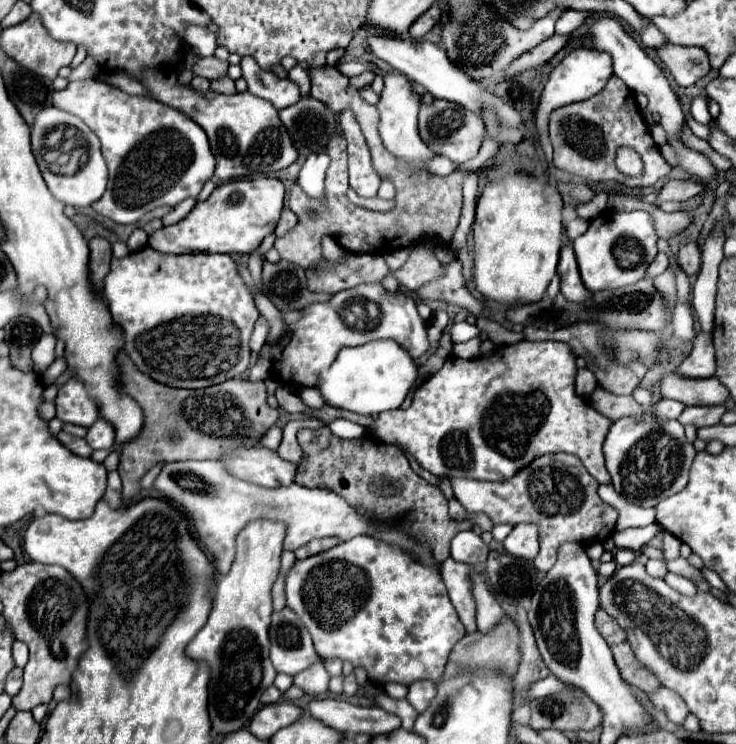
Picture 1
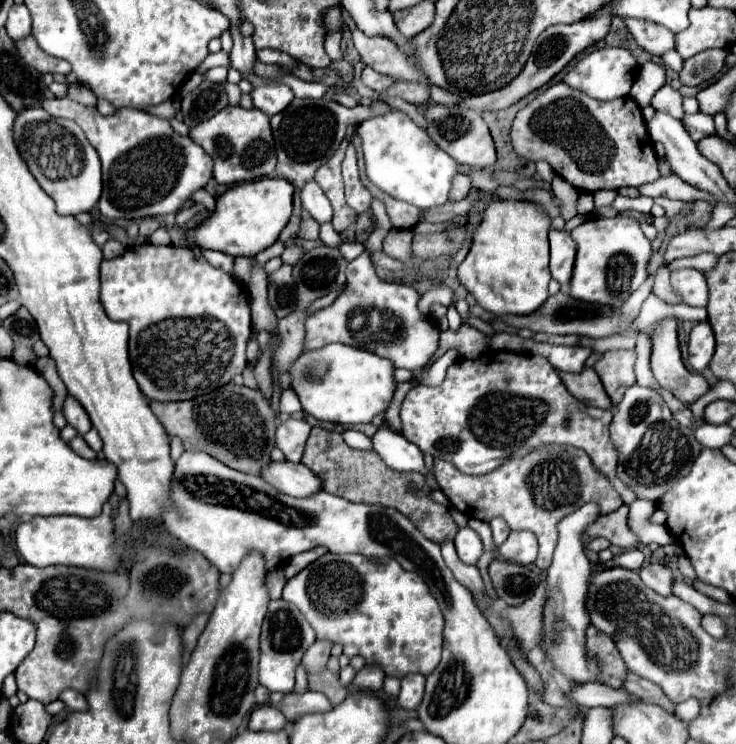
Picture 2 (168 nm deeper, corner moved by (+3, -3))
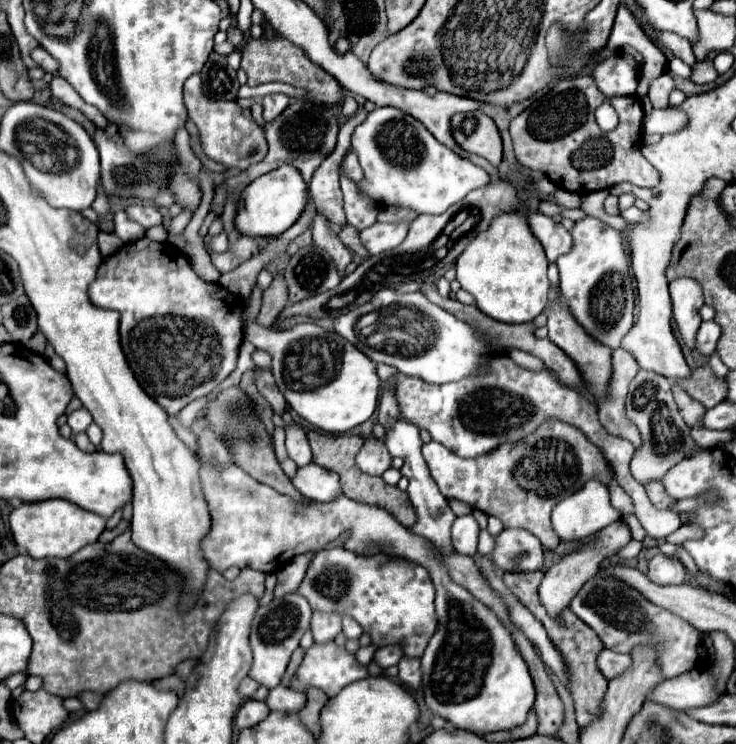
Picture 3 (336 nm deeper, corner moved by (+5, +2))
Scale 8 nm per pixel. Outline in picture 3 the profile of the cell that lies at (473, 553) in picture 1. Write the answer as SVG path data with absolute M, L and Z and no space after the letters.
M472 515L456 517L456 521L452 525L454 549L458 549L458 553L462 553L462 555L474 557L474 553L478 553L478 549L476 549L478 547L478 533L480 533L480 527Z

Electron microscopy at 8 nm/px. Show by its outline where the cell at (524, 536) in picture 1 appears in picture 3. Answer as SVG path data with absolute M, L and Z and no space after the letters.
M504 529L496 537L492 561L502 571L536 571L542 567L544 549L526 529Z

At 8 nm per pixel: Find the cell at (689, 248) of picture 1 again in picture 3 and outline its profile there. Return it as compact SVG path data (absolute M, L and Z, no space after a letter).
M678 277L670 281L670 297L672 297L672 315L678 323L678 329L690 349L694 349L694 335L698 325L702 323L698 311L704 305L702 285L690 277Z

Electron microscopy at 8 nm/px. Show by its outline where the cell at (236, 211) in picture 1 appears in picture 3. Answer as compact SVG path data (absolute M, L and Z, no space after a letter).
M290 165L254 179L250 185L244 187L244 191L240 195L238 213L234 217L234 229L240 235L248 235L248 237L282 235L286 229L290 229L294 225L294 221L300 217L300 213L306 205L304 189L306 189L306 183L302 181L300 173Z

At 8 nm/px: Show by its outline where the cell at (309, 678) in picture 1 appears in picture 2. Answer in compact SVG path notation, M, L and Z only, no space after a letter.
M316 640L316 642L306 650L306 654L304 654L304 658L302 658L306 670L308 670L308 672L320 672L320 670L326 666L328 658L330 658L330 648L332 648L332 642L320 642L320 640Z

